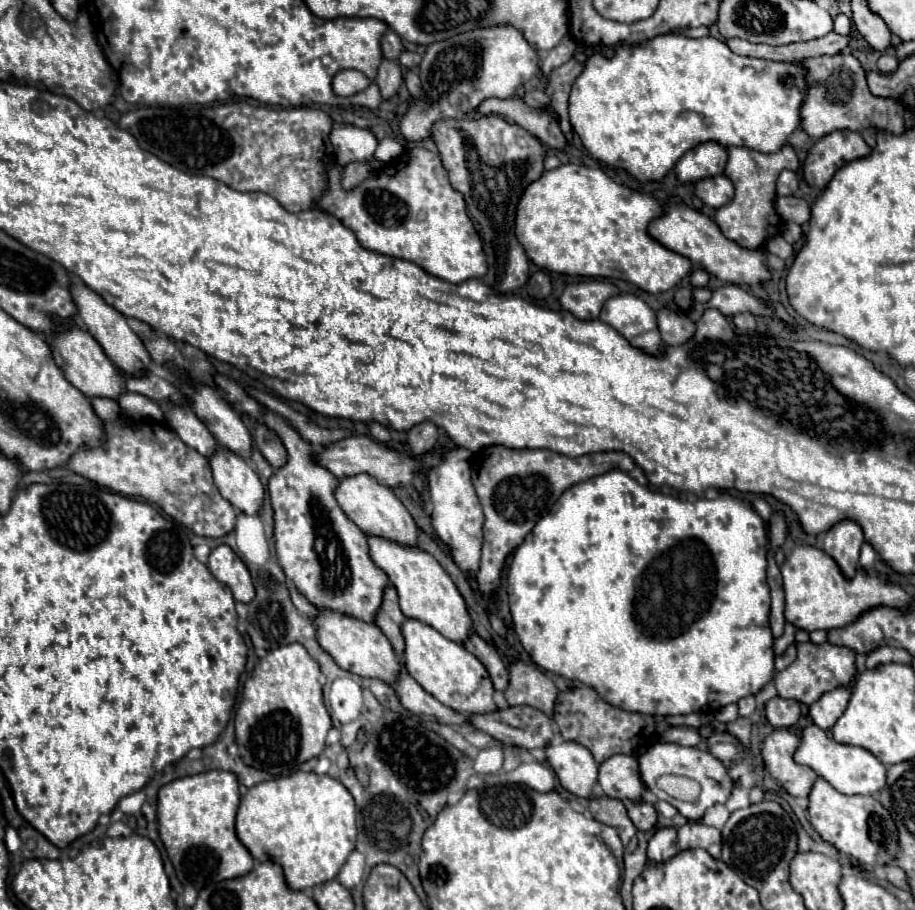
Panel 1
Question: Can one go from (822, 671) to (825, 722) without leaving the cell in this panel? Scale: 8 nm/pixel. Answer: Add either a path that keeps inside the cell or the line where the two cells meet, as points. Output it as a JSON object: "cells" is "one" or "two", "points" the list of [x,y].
{"cells":"two","points":[[806,708],[815,703],[815,701],[818,701],[825,693],[834,691],[839,687],[847,686],[852,690]]}

